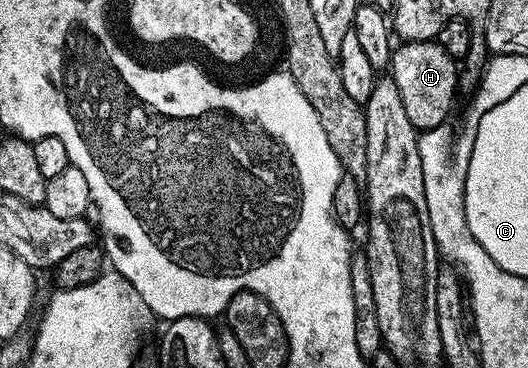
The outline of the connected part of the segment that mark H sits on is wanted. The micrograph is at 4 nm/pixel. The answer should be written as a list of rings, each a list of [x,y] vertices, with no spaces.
[[[409,40],[400,43],[392,51],[389,75],[395,80],[400,90],[405,111],[415,129],[440,128],[442,124],[448,123],[447,115],[450,114],[451,107],[455,104],[455,87],[458,89],[461,84],[460,73],[458,71],[455,73],[455,64],[457,64],[456,57],[451,56],[435,40]]]

